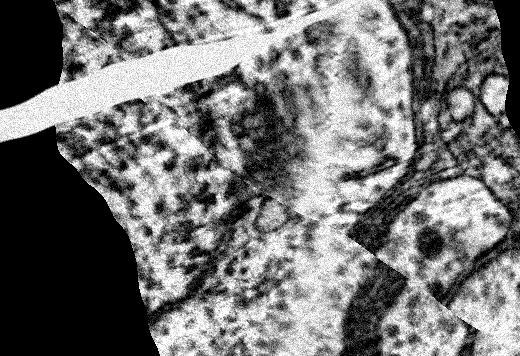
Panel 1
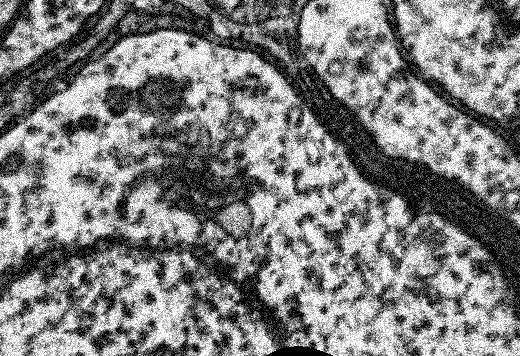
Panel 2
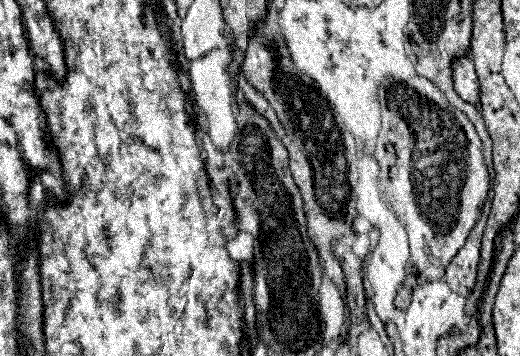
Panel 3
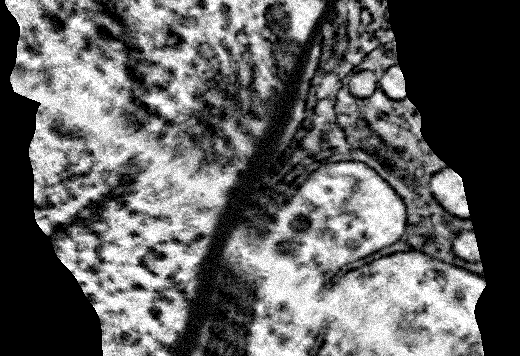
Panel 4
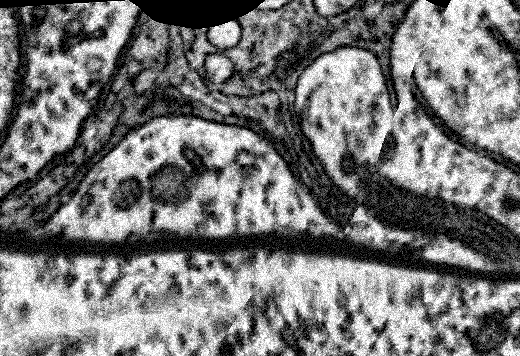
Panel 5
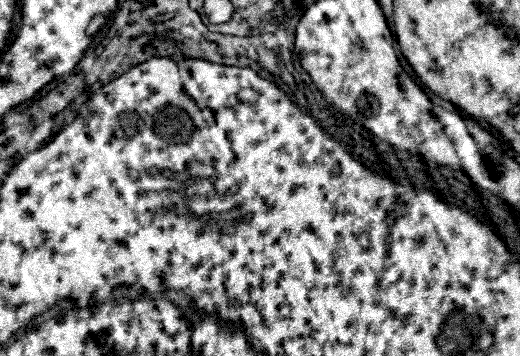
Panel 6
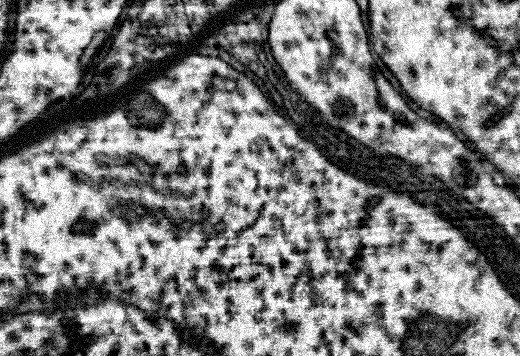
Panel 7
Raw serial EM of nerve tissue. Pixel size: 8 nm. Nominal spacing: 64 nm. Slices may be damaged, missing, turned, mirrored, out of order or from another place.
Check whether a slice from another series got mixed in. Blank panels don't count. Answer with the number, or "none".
3

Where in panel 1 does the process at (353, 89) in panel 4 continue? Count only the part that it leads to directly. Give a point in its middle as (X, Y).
(459, 104)

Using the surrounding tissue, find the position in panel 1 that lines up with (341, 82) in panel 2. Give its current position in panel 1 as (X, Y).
(407, 227)

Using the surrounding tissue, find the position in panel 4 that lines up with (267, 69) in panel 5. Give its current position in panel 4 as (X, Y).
(366, 131)

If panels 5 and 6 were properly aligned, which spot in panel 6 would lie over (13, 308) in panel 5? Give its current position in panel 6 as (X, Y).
(8, 274)

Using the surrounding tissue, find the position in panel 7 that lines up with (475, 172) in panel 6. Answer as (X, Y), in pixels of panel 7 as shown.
(448, 181)

